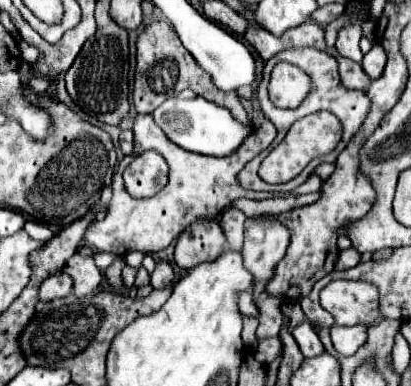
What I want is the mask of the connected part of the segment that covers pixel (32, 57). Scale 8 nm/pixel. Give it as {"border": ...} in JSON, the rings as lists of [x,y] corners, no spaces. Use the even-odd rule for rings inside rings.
{"border":[[[20,42],[20,52],[22,52],[22,60],[26,60],[26,62],[30,62],[30,64],[36,64],[38,58],[40,58],[38,46],[28,44],[28,42]]]}

